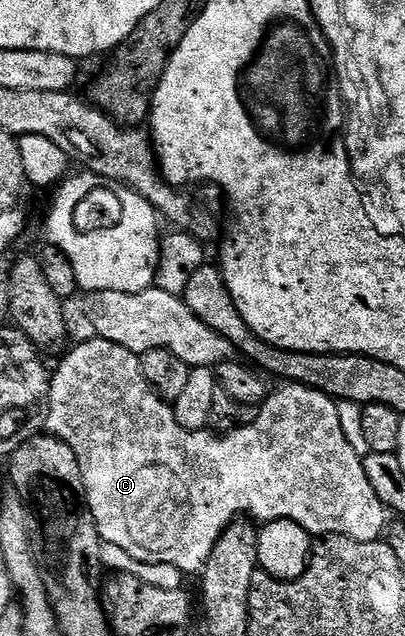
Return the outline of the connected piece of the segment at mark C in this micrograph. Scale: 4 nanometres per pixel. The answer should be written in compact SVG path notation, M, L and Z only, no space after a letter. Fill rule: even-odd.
M151 287L136 294L124 294L116 290L104 290L103 292L91 292L86 299L86 320L94 327L94 332L103 338L92 338L74 347L59 364L50 382L49 390L46 390L46 428L45 431L51 436L60 438L76 454L76 462L80 462L80 474L86 491L86 506L89 508L92 518L96 522L96 530L103 544L120 546L120 550L128 550L132 558L149 564L163 564L164 566L176 566L184 574L201 573L202 568L208 562L208 554L212 554L212 546L220 538L222 531L239 518L249 518L254 522L265 522L268 520L291 520L304 530L308 530L311 537L321 538L324 536L347 536L356 538L360 542L372 542L383 535L388 523L387 509L382 507L380 498L376 498L376 491L372 490L367 475L364 474L362 457L348 446L348 438L344 438L344 430L340 430L340 414L338 405L331 397L325 396L323 392L304 384L283 383L269 393L262 401L259 410L259 418L256 422L242 427L237 427L233 432L215 434L209 430L200 432L189 432L186 427L176 422L173 407L162 400L154 392L154 387L144 377L142 359L139 354L148 350L163 348L174 352L176 358L184 358L195 368L209 368L217 366L223 360L235 359L236 353L232 342L228 338L220 338L216 330L204 326L192 310L188 310L185 299L164 294L164 290Z

